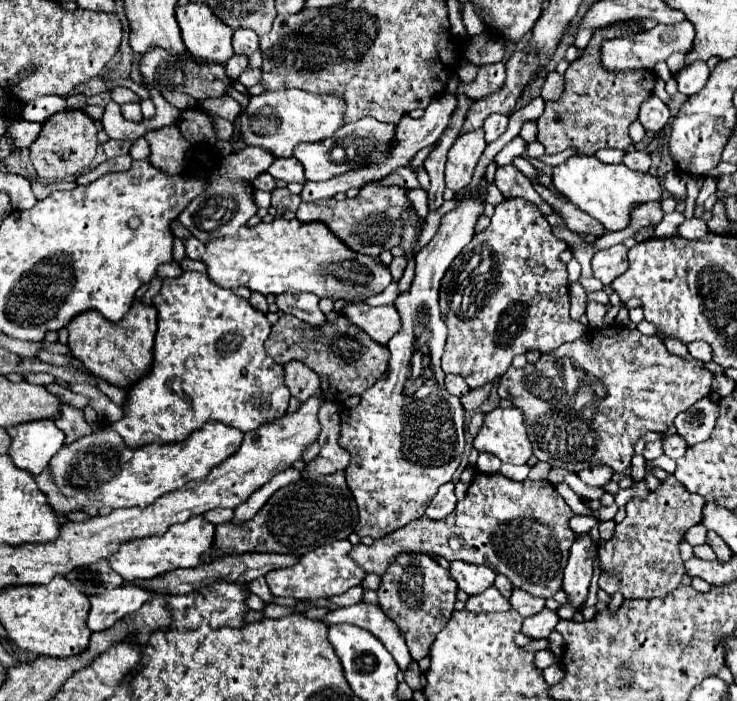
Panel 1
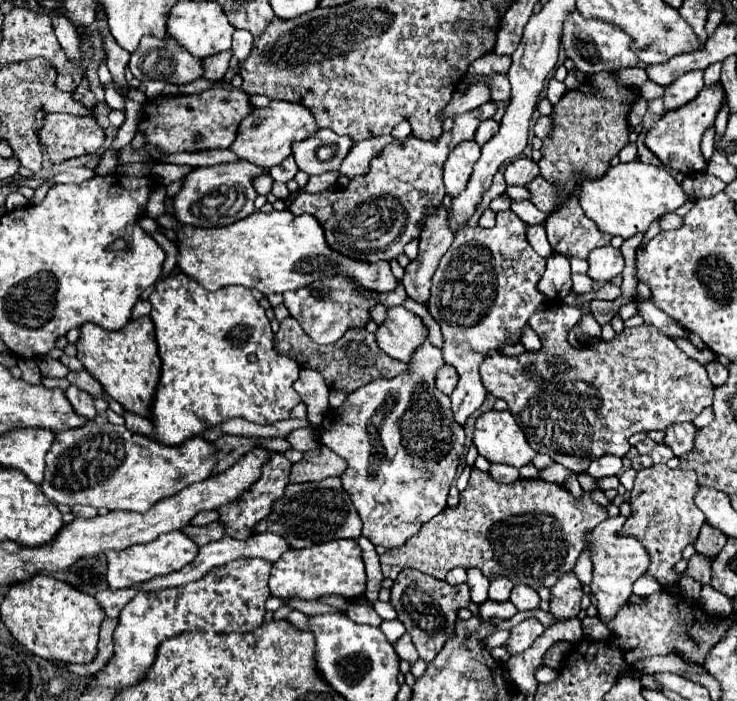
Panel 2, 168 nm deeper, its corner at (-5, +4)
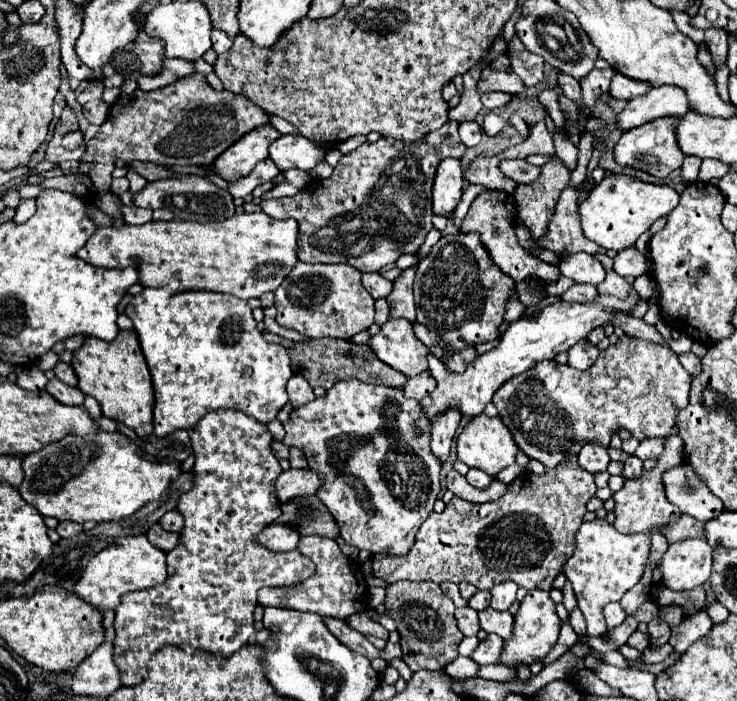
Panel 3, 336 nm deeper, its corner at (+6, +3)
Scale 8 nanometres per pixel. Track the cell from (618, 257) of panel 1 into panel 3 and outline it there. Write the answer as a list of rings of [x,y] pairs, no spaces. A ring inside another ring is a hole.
[[[586,252],[562,258],[560,272],[562,272],[562,276],[572,278],[574,282],[594,284],[594,286],[598,286],[606,276],[602,262],[594,254],[586,254]]]

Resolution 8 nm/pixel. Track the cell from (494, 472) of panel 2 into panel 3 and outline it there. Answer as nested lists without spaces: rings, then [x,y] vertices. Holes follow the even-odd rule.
[[[470,468],[470,472],[466,474],[466,480],[472,484],[472,486],[476,486],[476,488],[488,488],[490,484],[492,484],[492,476],[488,476],[486,472],[482,472],[482,470],[476,470],[476,468]]]

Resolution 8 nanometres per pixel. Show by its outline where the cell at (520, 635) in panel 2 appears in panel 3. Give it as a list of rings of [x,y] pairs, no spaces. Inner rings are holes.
[[[488,634],[486,640],[480,642],[480,646],[476,648],[476,652],[470,656],[474,662],[482,664],[498,664],[500,662],[500,654],[502,654],[502,646],[504,640],[496,634]]]

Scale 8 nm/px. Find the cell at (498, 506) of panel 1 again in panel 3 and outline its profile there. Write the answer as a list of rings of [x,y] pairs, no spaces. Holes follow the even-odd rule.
[[[570,462],[560,464],[556,470],[546,470],[544,476],[536,476],[524,470],[512,484],[508,484],[506,494],[494,502],[474,504],[454,496],[446,504],[446,510],[442,514],[432,514],[428,516],[428,520],[424,520],[424,524],[416,532],[416,542],[406,556],[374,554],[372,574],[388,584],[396,580],[412,580],[412,582],[432,580],[438,584],[450,580],[454,584],[470,582],[478,590],[488,590],[496,584],[512,580],[526,590],[532,588],[552,590],[554,578],[562,572],[562,566],[574,552],[574,534],[584,522],[584,514],[588,512],[586,504],[594,494],[596,494],[594,476]]]

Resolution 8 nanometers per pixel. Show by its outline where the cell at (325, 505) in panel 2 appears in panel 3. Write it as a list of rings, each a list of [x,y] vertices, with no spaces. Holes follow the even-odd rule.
[[[316,494],[282,502],[280,510],[282,514],[272,524],[292,526],[300,532],[300,536],[324,536],[324,538],[340,536],[340,528],[334,516]]]

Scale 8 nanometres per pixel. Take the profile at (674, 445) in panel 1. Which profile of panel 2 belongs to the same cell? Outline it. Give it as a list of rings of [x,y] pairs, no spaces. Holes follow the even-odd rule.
[[[659,443],[659,445],[649,453],[649,457],[651,457],[653,463],[667,463],[667,461],[673,457],[673,453],[671,453],[671,449],[669,449],[667,445]]]

